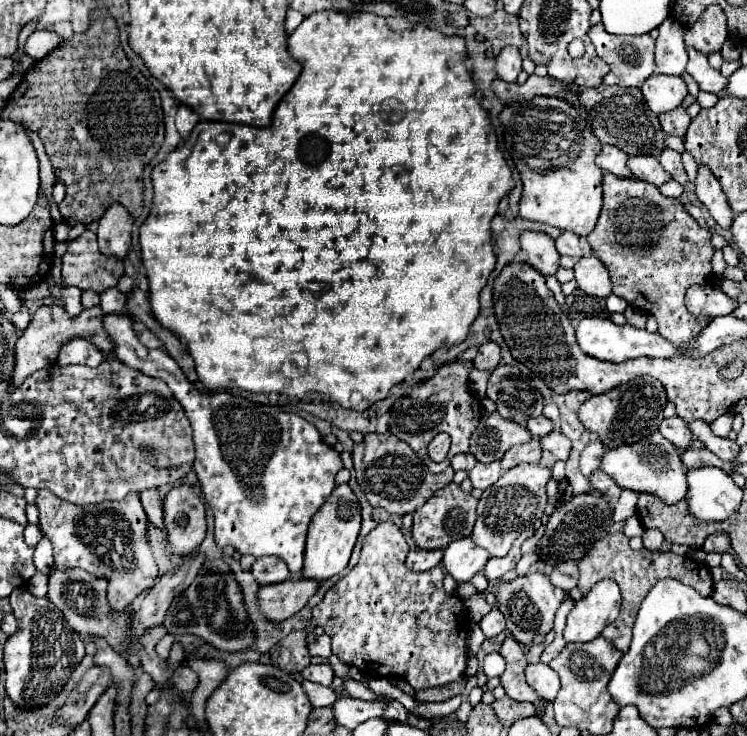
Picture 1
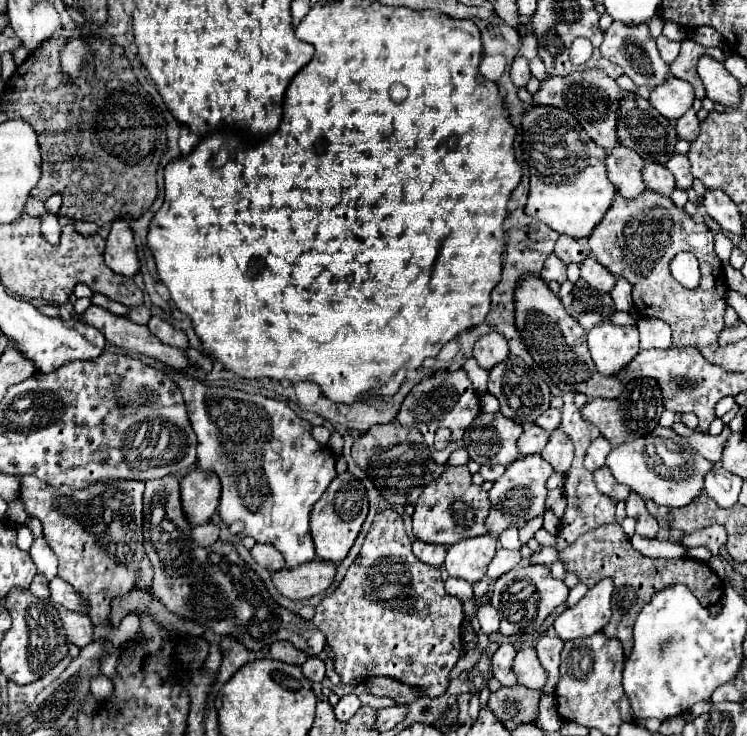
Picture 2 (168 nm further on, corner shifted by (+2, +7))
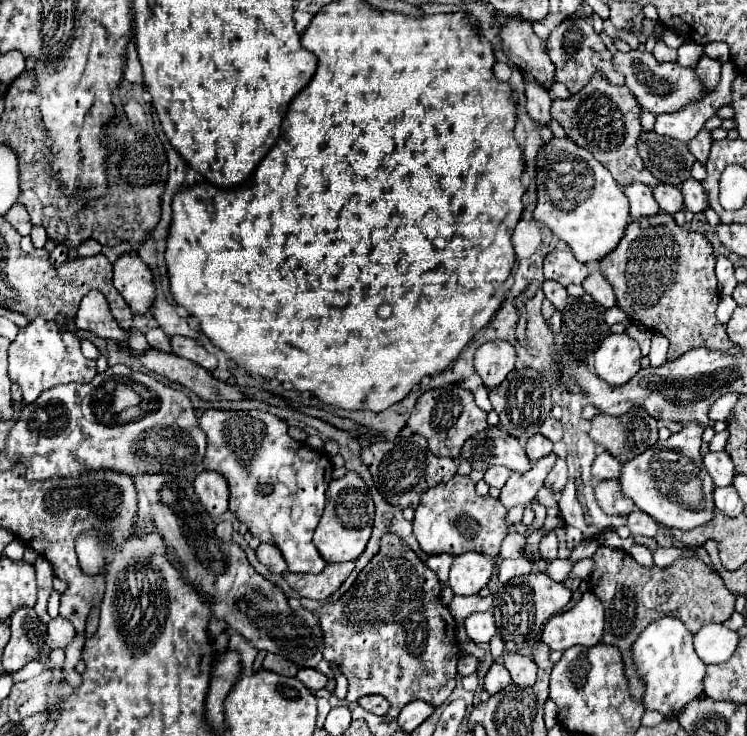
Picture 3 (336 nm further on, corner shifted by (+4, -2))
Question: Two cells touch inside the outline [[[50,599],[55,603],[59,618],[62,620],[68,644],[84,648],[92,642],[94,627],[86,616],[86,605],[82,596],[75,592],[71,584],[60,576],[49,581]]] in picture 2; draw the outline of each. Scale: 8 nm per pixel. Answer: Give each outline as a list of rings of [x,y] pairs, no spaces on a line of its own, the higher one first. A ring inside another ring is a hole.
[[[60,576],[49,581],[50,599],[55,605],[61,605],[72,612],[86,613],[86,605],[82,602],[82,596],[75,592],[71,584],[62,580]]]
[[[56,605],[59,618],[62,620],[68,644],[84,648],[92,642],[94,627],[89,616],[82,612],[68,611],[67,608]]]

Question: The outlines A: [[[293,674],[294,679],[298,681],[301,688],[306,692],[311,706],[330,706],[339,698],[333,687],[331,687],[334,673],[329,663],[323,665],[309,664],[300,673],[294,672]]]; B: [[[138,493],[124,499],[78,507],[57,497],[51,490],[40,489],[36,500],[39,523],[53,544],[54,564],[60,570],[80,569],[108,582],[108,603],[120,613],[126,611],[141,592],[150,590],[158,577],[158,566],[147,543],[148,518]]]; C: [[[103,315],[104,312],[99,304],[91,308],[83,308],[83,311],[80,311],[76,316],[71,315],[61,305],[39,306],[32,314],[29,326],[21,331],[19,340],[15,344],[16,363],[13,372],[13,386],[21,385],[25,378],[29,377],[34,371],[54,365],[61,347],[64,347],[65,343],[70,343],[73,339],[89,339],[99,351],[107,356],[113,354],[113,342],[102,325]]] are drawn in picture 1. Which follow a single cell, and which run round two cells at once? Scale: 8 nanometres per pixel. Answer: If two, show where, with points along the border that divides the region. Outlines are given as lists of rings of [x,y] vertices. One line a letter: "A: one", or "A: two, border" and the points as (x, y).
A: two, border (299, 674), (311, 681), (330, 686)
B: one
C: one

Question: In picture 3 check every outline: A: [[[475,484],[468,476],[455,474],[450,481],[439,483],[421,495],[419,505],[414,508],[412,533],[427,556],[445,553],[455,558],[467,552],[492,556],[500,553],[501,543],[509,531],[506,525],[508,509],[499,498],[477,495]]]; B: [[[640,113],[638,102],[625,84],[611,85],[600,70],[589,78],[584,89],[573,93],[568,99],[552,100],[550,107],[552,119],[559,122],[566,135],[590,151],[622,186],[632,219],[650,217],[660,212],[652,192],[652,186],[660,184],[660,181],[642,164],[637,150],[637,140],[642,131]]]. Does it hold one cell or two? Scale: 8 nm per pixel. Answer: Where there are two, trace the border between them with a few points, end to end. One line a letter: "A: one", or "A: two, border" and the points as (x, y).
A: one
B: two, border (622, 186), (630, 182), (640, 181), (651, 187)

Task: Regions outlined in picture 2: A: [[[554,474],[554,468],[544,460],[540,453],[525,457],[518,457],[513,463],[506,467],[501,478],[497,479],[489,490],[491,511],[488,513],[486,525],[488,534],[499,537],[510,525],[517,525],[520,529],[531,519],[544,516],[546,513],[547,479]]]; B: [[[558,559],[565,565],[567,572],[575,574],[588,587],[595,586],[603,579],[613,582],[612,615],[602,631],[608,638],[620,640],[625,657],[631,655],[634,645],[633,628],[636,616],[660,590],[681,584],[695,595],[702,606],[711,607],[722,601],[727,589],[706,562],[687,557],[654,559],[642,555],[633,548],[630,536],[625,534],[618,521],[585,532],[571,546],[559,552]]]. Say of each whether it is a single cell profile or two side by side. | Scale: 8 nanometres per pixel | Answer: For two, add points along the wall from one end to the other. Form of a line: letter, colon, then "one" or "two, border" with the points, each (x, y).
A: one
B: one

